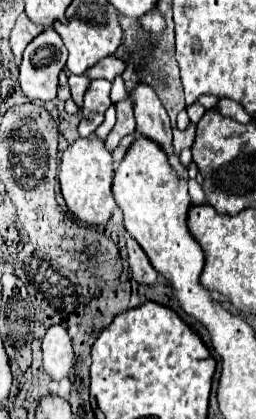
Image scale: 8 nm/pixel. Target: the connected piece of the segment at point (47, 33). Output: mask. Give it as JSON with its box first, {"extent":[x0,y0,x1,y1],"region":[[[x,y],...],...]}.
{"extent":[20,28,66,100],"region":[[[46,28],[32,40],[20,64],[20,88],[30,100],[54,100],[58,74],[66,64],[66,46],[62,38],[52,30]]]}

